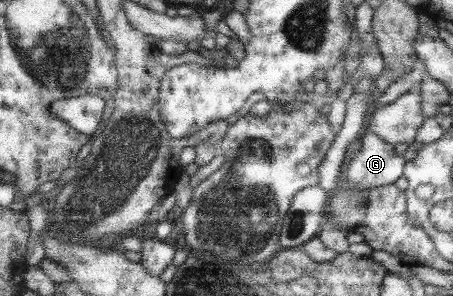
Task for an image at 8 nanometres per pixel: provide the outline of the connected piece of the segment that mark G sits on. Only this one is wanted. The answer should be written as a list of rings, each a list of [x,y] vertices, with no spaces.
[[[368,130],[362,131],[358,152],[352,155],[352,159],[346,163],[346,167],[340,170],[340,179],[353,190],[365,190],[379,185],[393,184],[401,176],[405,161],[402,155],[398,156],[392,150],[392,146],[384,143],[380,137]]]

